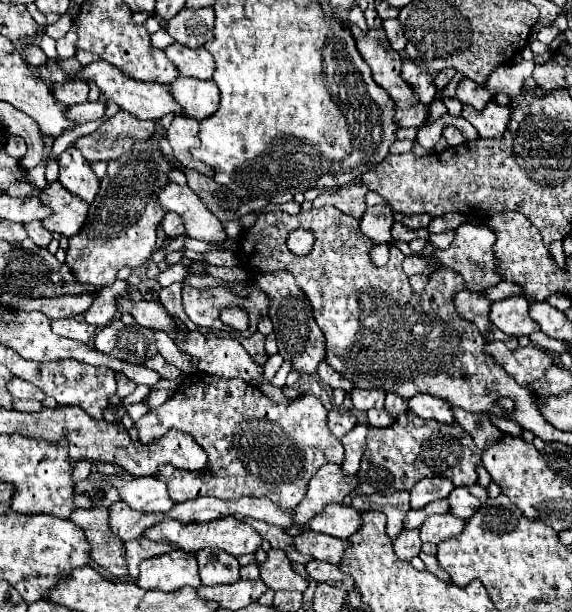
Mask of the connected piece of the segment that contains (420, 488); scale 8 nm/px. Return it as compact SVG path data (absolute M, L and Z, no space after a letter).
M433 477L433 479L421 479L413 489L411 489L411 509L421 509L431 501L443 499L453 491L453 483L445 477Z

